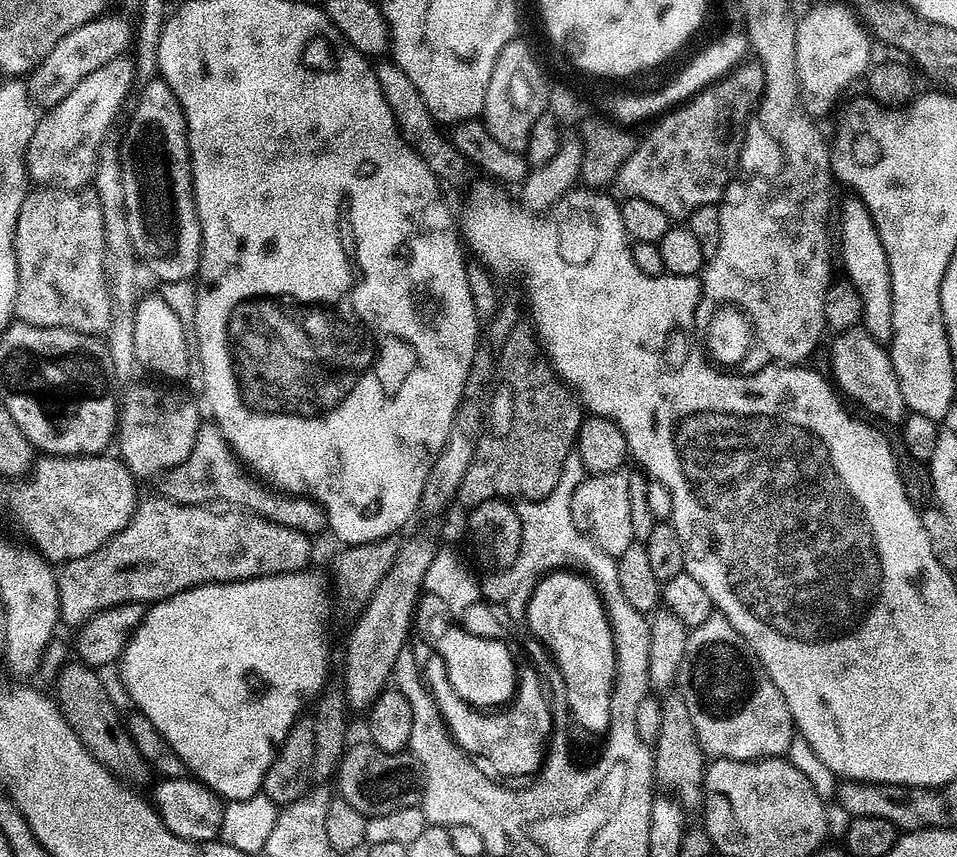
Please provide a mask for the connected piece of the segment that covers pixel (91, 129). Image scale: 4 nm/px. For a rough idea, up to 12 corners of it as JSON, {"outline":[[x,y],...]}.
{"outline":[[120,55],[47,109],[25,154],[40,186],[91,185],[136,79]]}

